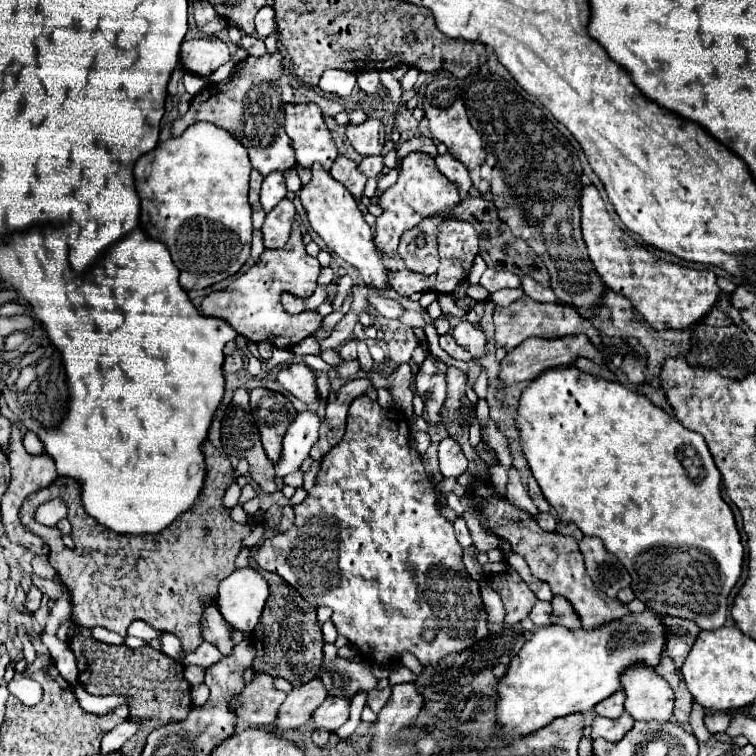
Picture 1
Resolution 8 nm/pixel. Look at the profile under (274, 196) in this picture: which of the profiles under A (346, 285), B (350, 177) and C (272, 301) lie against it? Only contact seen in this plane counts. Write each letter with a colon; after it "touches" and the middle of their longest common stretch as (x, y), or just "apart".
A: apart
B: apart
C: apart

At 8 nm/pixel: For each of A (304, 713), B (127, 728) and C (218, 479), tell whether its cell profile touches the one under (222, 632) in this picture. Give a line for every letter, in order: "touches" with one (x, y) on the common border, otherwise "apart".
A: apart
B: apart
C: touches (200, 618)

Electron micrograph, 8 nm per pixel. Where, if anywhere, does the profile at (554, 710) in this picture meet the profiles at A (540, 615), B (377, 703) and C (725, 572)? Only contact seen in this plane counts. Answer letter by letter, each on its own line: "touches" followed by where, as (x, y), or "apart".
A: touches (542, 626)
B: apart
C: touches (652, 610)

